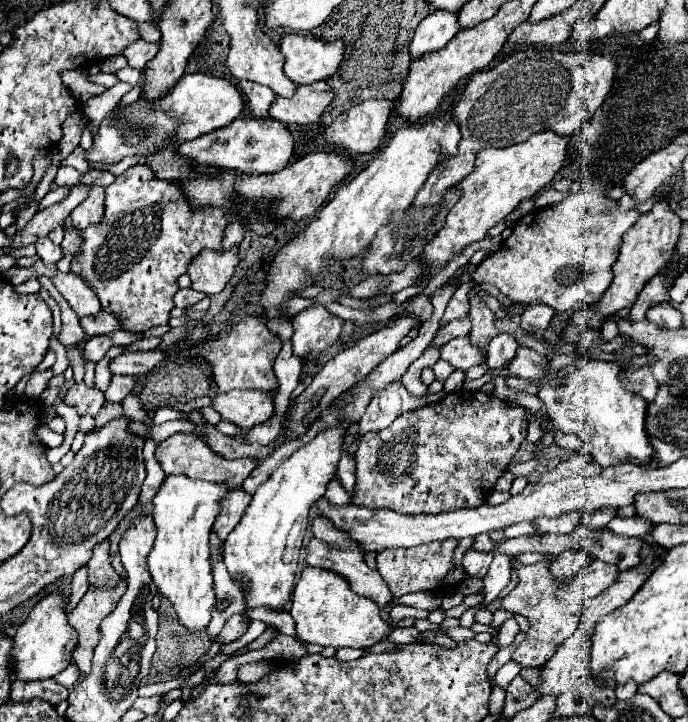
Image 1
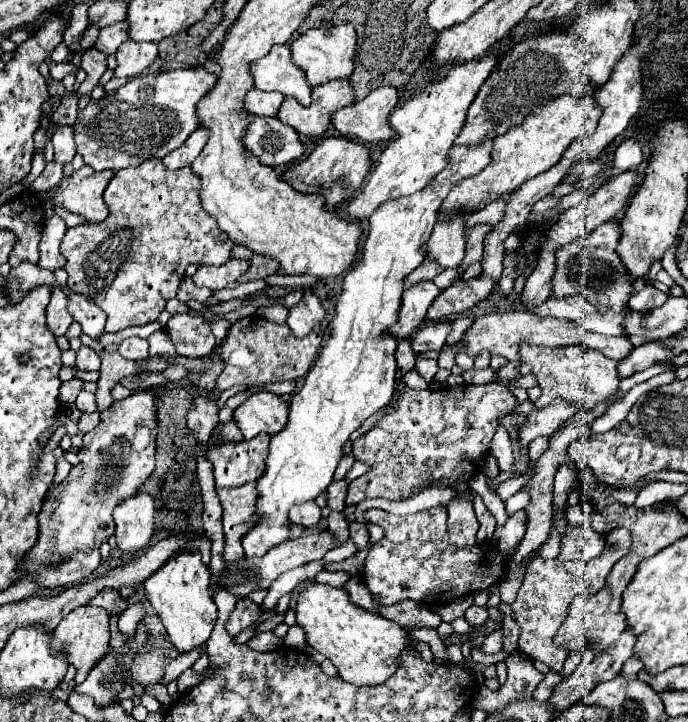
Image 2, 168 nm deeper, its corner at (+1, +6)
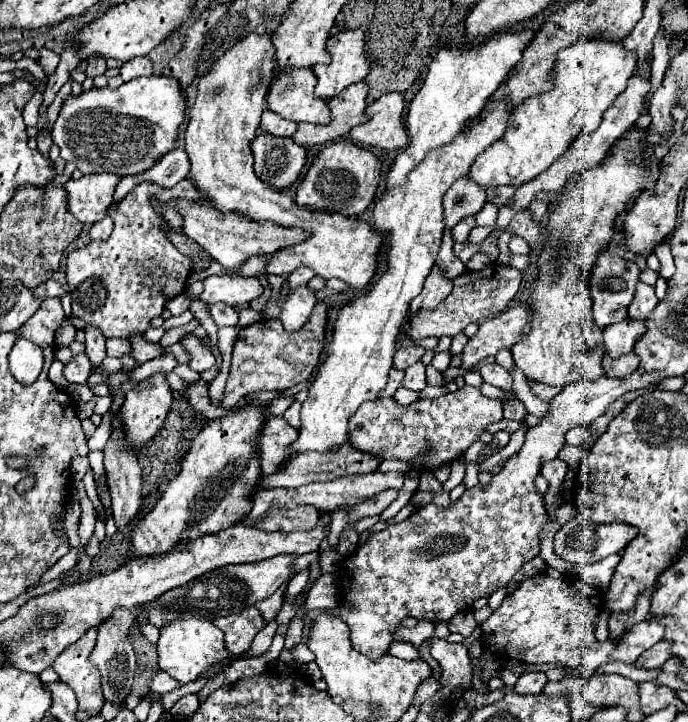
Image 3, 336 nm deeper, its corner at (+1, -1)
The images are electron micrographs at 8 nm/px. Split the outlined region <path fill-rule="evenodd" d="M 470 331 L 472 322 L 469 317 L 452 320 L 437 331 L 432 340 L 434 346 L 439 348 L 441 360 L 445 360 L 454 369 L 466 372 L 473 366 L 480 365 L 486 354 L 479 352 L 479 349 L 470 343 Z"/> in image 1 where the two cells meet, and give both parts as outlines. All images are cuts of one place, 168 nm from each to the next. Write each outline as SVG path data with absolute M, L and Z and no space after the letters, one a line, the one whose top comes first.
M469 317L452 320L444 328L438 329L432 343L440 349L441 346L453 340L453 338L469 336L470 331L472 331L472 322Z
M469 336L453 338L453 340L446 342L440 347L439 356L441 360L448 362L454 369L464 372L473 366L480 365L486 358L486 354L480 353L479 349L470 343Z

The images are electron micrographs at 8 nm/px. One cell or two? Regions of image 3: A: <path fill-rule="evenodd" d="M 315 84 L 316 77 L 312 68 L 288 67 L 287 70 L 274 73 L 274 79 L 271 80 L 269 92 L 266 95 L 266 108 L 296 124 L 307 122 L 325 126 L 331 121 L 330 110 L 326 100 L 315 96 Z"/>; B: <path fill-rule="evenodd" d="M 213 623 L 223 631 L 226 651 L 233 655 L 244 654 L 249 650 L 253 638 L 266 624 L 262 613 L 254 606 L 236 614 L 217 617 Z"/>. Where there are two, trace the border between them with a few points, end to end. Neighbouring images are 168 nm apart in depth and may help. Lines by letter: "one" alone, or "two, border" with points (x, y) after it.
A: one
B: one

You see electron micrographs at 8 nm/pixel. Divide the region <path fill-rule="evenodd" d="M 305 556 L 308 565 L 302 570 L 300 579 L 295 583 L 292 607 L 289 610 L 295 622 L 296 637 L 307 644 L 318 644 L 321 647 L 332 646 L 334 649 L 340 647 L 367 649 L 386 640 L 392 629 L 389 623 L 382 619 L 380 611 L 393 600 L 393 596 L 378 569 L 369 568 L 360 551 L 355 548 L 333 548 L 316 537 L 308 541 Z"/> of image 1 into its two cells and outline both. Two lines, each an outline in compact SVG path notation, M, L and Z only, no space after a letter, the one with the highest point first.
M312 537L307 543L305 556L308 565L334 570L344 576L356 594L371 598L380 609L393 600L378 569L369 568L355 548L333 548L323 540Z
M307 565L295 583L289 614L295 622L295 634L307 644L321 647L350 647L367 649L391 633L389 623L380 615L380 606L369 597L356 594L341 574L321 567Z

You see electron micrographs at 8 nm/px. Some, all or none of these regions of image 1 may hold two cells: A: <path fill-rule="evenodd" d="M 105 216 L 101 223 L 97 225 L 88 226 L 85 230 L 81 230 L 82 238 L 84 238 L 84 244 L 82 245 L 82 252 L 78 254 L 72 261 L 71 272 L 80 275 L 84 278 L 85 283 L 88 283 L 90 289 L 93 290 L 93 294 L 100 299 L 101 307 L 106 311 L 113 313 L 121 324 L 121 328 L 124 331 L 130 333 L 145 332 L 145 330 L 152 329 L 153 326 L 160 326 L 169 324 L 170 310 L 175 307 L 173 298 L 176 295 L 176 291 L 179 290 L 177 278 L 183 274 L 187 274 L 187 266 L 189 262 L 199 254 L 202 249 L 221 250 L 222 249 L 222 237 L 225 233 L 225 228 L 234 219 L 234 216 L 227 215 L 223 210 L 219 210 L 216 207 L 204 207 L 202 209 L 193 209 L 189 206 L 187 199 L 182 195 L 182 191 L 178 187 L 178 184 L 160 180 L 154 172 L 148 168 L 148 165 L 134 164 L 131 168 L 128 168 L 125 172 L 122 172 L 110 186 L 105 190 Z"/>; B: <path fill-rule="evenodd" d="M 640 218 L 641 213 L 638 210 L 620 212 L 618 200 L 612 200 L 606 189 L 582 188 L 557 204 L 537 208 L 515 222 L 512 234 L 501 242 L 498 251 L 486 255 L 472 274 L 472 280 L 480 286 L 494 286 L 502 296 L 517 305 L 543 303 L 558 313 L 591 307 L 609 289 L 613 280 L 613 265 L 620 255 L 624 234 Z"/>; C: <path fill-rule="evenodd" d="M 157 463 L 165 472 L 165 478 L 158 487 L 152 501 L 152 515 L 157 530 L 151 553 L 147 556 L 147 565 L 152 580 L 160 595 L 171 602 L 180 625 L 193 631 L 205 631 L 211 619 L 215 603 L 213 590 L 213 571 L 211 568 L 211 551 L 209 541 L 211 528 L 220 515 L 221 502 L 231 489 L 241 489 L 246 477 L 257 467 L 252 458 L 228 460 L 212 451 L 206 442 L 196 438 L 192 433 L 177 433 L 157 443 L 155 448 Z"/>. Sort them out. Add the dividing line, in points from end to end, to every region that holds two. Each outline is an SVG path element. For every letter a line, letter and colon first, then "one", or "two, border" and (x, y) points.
A: one
B: one
C: two, border (165, 475), (167, 473), (182, 472), (192, 478), (222, 482), (230, 489)

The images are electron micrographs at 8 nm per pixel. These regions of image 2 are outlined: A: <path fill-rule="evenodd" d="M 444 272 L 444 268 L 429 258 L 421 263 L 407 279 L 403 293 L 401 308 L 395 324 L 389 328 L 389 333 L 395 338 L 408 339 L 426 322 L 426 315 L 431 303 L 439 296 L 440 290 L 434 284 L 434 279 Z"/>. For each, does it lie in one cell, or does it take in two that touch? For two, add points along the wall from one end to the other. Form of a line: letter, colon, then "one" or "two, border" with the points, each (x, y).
A: two, border (433, 281), (421, 280), (409, 284), (405, 289)

